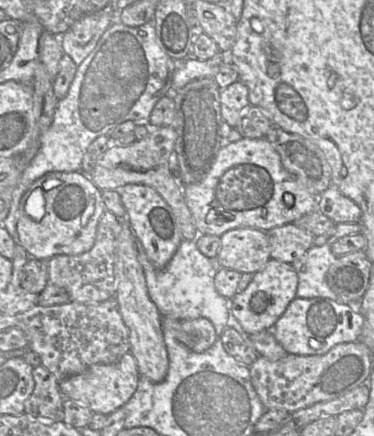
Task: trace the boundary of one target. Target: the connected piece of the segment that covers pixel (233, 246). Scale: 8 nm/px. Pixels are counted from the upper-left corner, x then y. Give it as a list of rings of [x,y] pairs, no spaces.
[[[241,227],[220,236],[221,245],[216,256],[221,267],[241,274],[254,274],[270,259],[270,245],[266,231]]]

